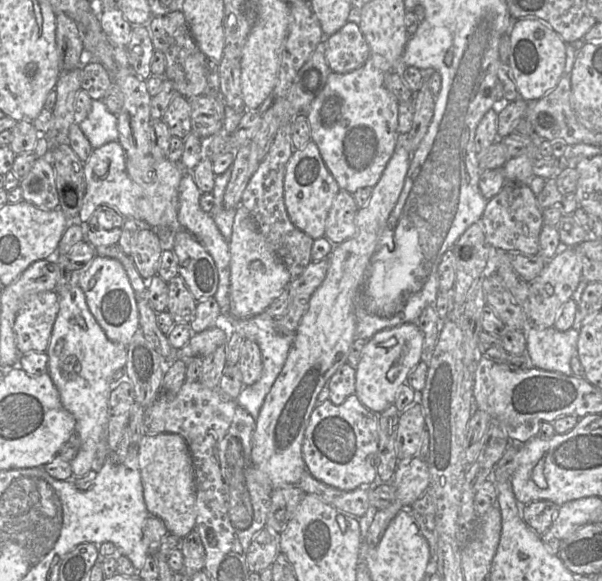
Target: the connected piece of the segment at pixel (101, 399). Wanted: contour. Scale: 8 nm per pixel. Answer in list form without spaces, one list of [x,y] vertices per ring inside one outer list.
[[[71,283],[59,294],[59,312],[46,353],[47,371],[59,392],[60,401],[76,420],[74,436],[79,439],[79,449],[70,462],[72,478],[83,477],[98,466],[98,448],[107,436],[109,396],[114,386],[114,375],[125,369],[127,346],[106,336],[89,310],[83,290],[77,283]]]

